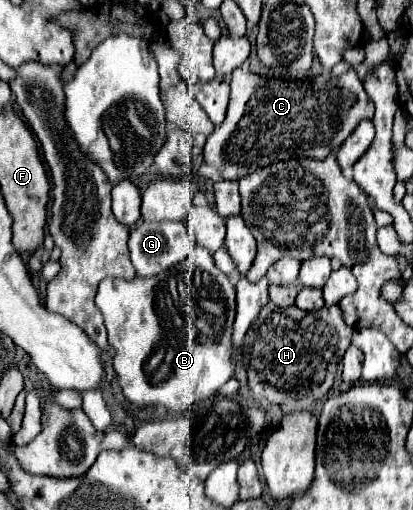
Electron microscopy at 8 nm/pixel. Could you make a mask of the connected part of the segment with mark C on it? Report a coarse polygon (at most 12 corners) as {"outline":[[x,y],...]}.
{"outline":[[355,70],[231,72],[205,164],[323,160],[375,106]]}

